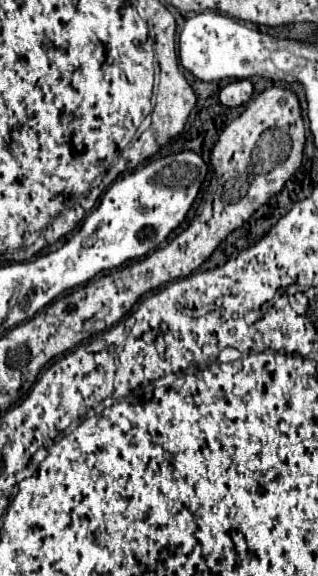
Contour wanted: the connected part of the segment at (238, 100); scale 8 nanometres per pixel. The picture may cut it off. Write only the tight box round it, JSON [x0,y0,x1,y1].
[219,79,253,107]

